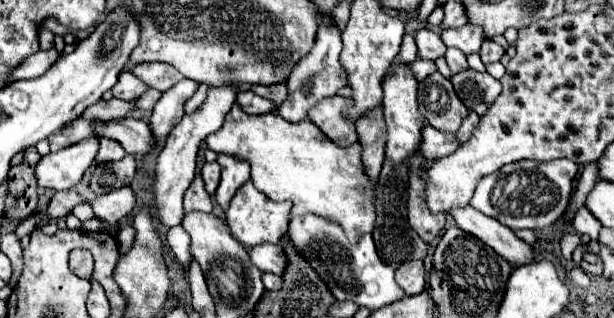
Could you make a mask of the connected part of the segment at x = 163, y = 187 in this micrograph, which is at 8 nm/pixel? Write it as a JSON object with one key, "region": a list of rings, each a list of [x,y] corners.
{"region":[[[234,86],[210,88],[206,102],[200,108],[196,108],[192,114],[186,114],[182,118],[182,122],[166,138],[166,144],[160,150],[156,166],[154,166],[154,182],[152,182],[152,188],[150,188],[152,196],[154,196],[154,202],[152,202],[154,204],[154,216],[158,218],[160,224],[178,226],[182,222],[182,218],[184,218],[182,198],[184,198],[184,192],[188,190],[188,186],[194,178],[194,172],[196,172],[198,148],[208,134],[220,130],[224,116],[228,114],[228,110],[232,108],[234,102],[236,102],[236,88]]]}

